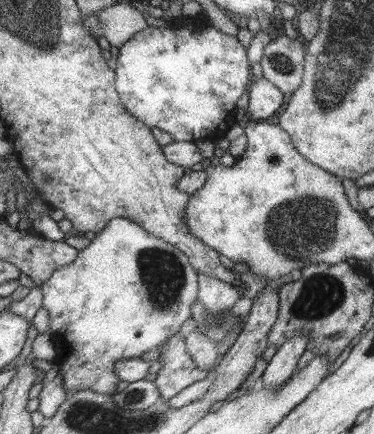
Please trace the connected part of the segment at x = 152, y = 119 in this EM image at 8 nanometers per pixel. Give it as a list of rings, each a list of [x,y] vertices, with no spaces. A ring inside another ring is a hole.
[[[198,16],[193,19],[181,18],[175,21],[173,24],[163,26],[160,29],[159,26],[149,27],[137,35],[134,35],[123,47],[120,48],[119,56],[117,59],[117,69],[115,73],[118,75],[118,91],[121,95],[122,102],[126,105],[126,109],[130,111],[135,118],[140,118],[143,122],[147,123],[147,126],[151,128],[160,128],[168,132],[171,137],[177,142],[193,142],[196,143],[199,140],[209,140],[211,142],[219,141],[219,139],[213,139],[215,134],[221,134],[221,132],[227,132],[233,124],[236,124],[235,114],[235,100],[245,92],[245,88],[249,86],[251,82],[251,68],[249,68],[249,61],[247,60],[247,52],[245,48],[239,44],[238,39],[233,35],[223,34],[216,26],[208,22],[208,18],[205,16]]]

